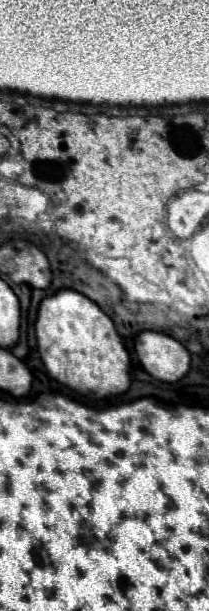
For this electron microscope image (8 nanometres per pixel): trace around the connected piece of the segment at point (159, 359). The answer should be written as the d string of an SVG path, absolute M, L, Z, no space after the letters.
M141 332L135 340L135 352L143 368L161 382L181 380L191 366L187 348L161 332Z

